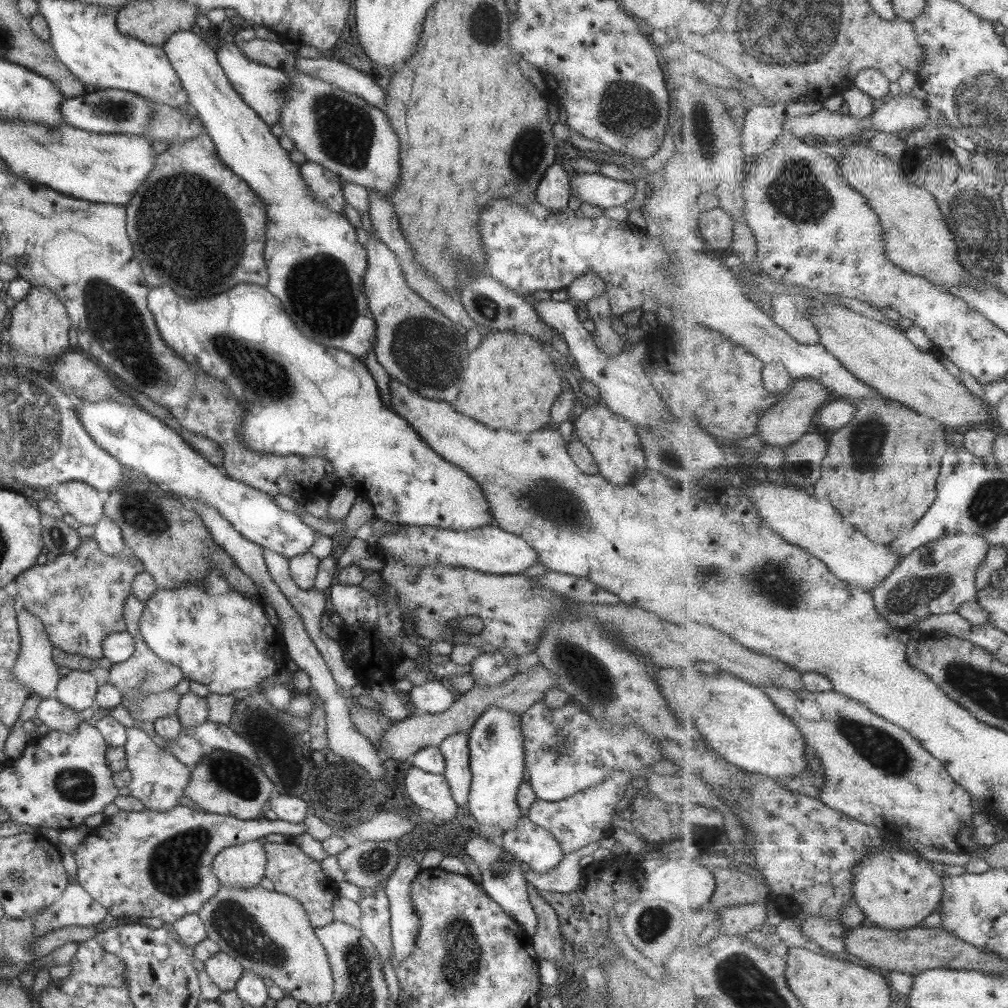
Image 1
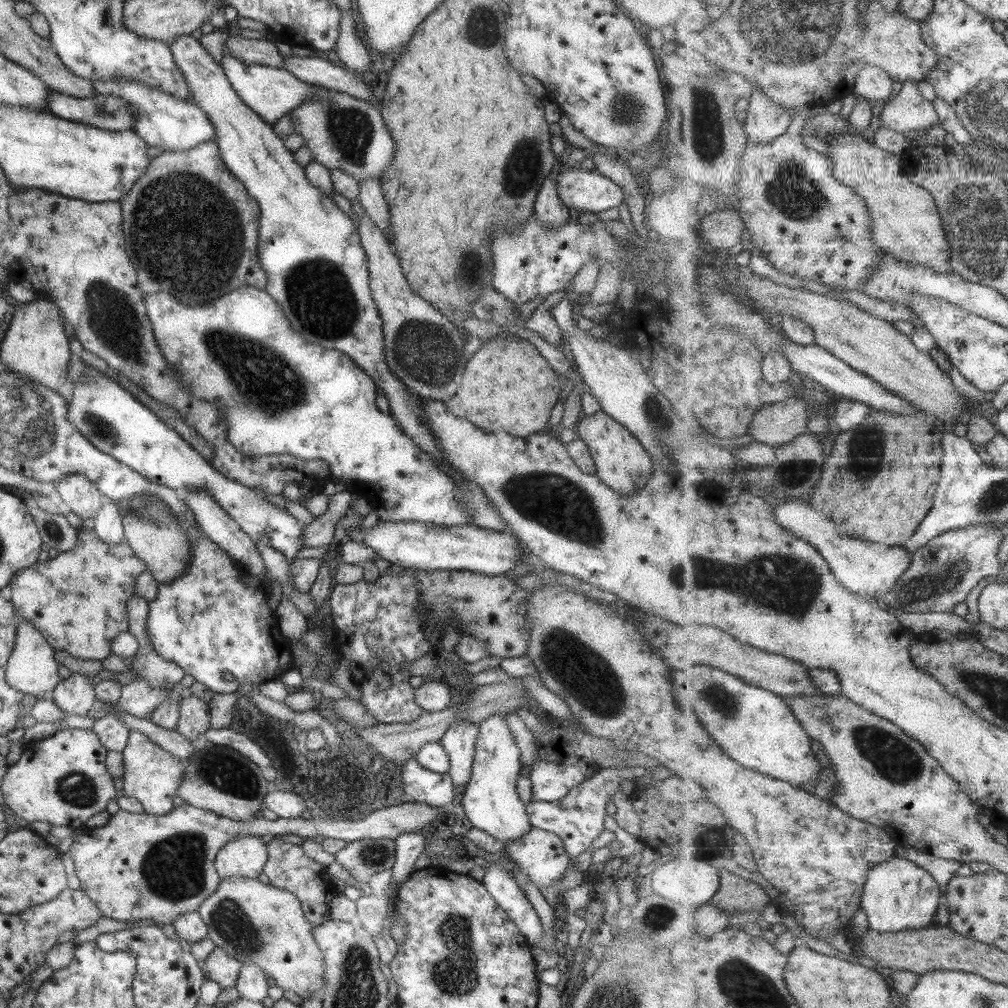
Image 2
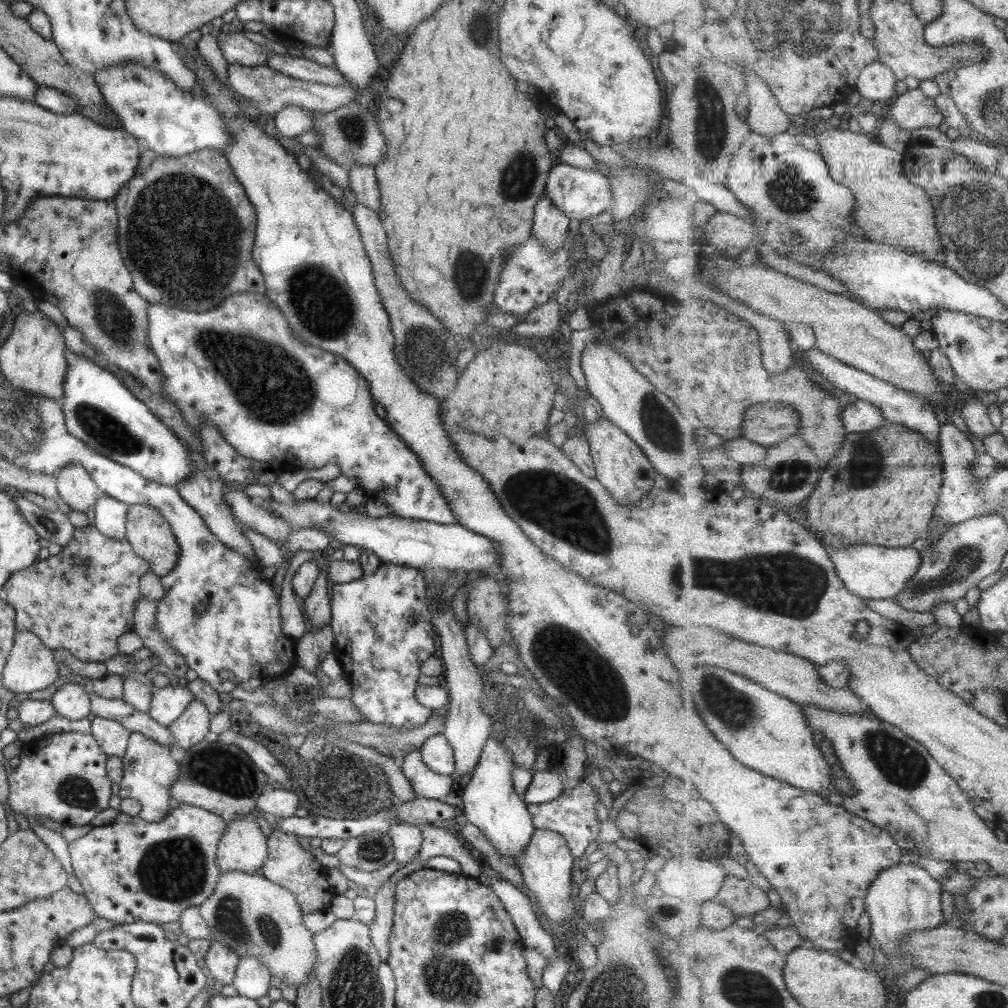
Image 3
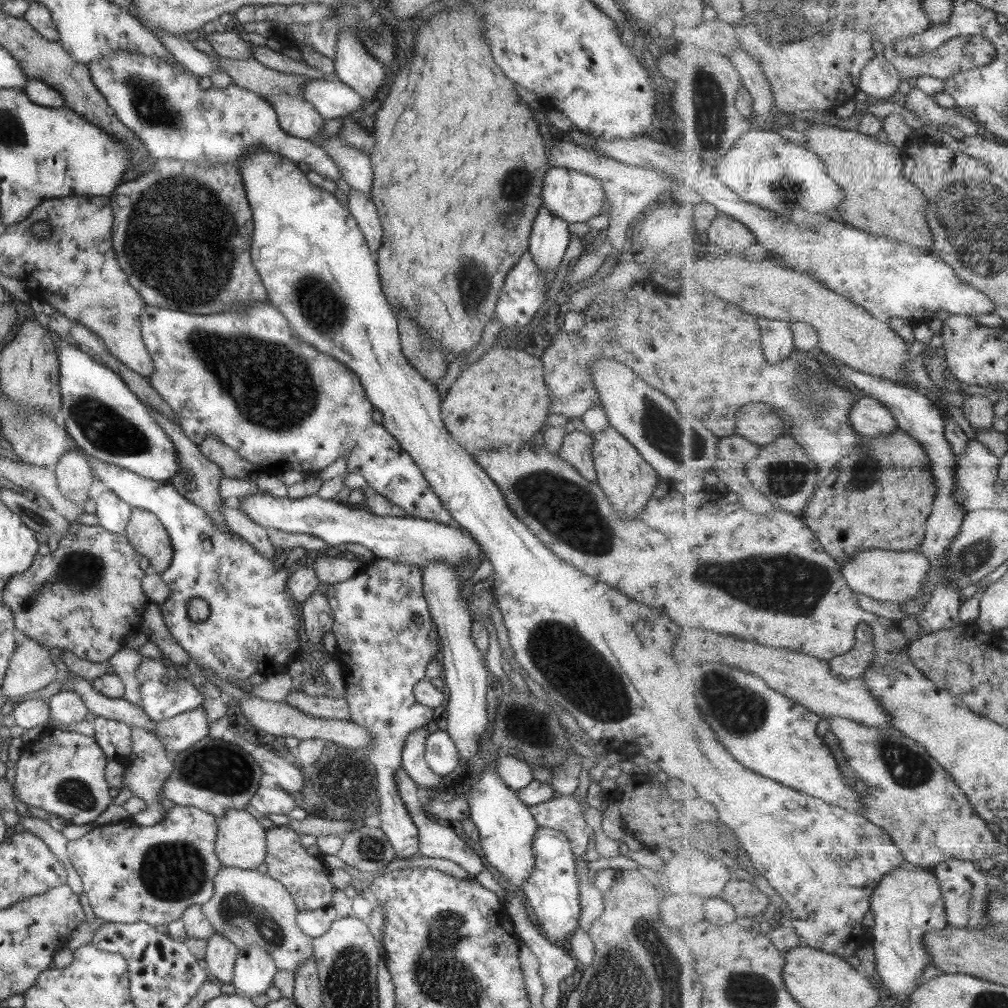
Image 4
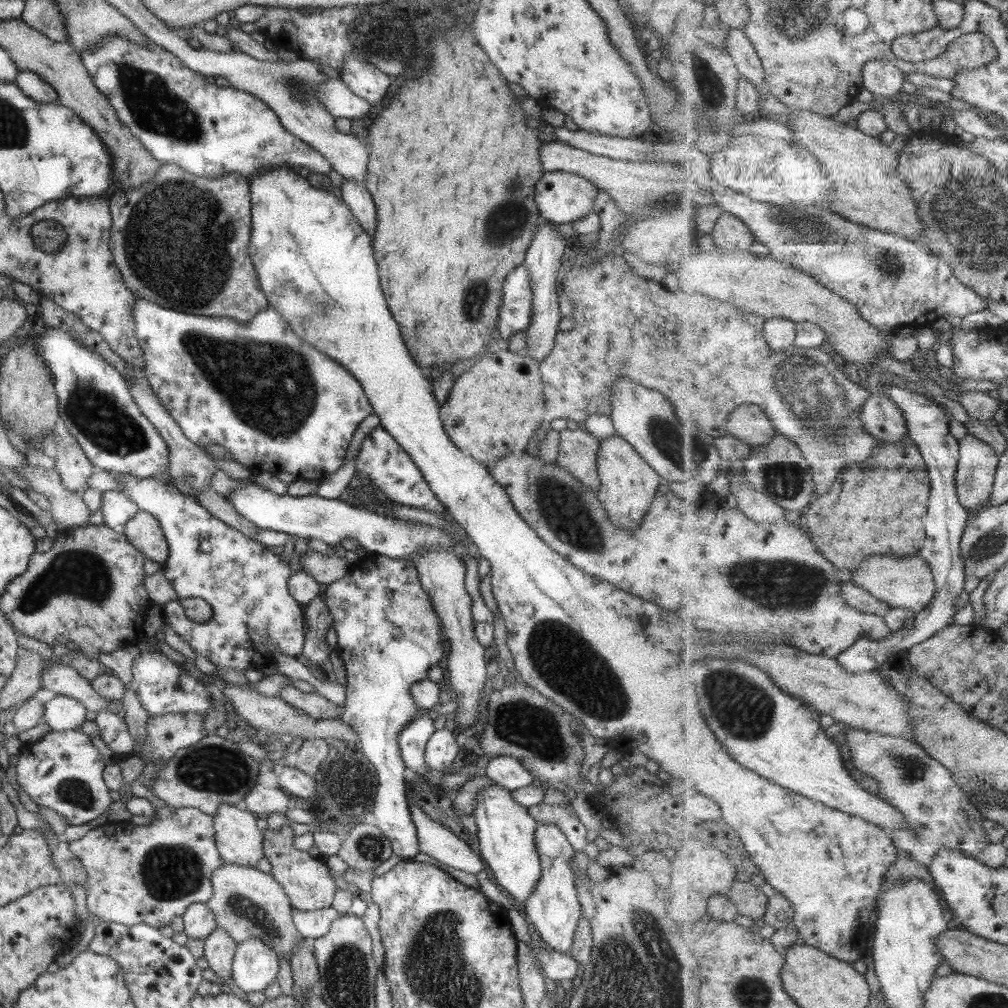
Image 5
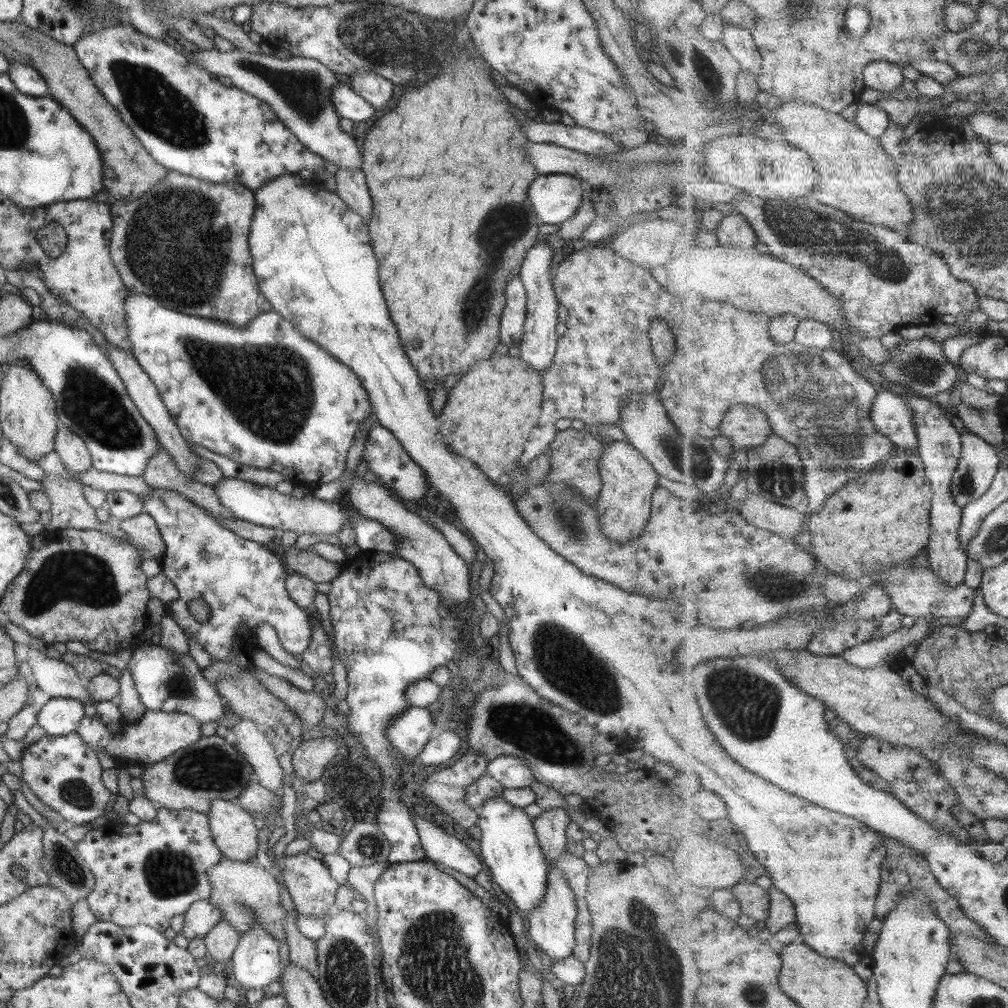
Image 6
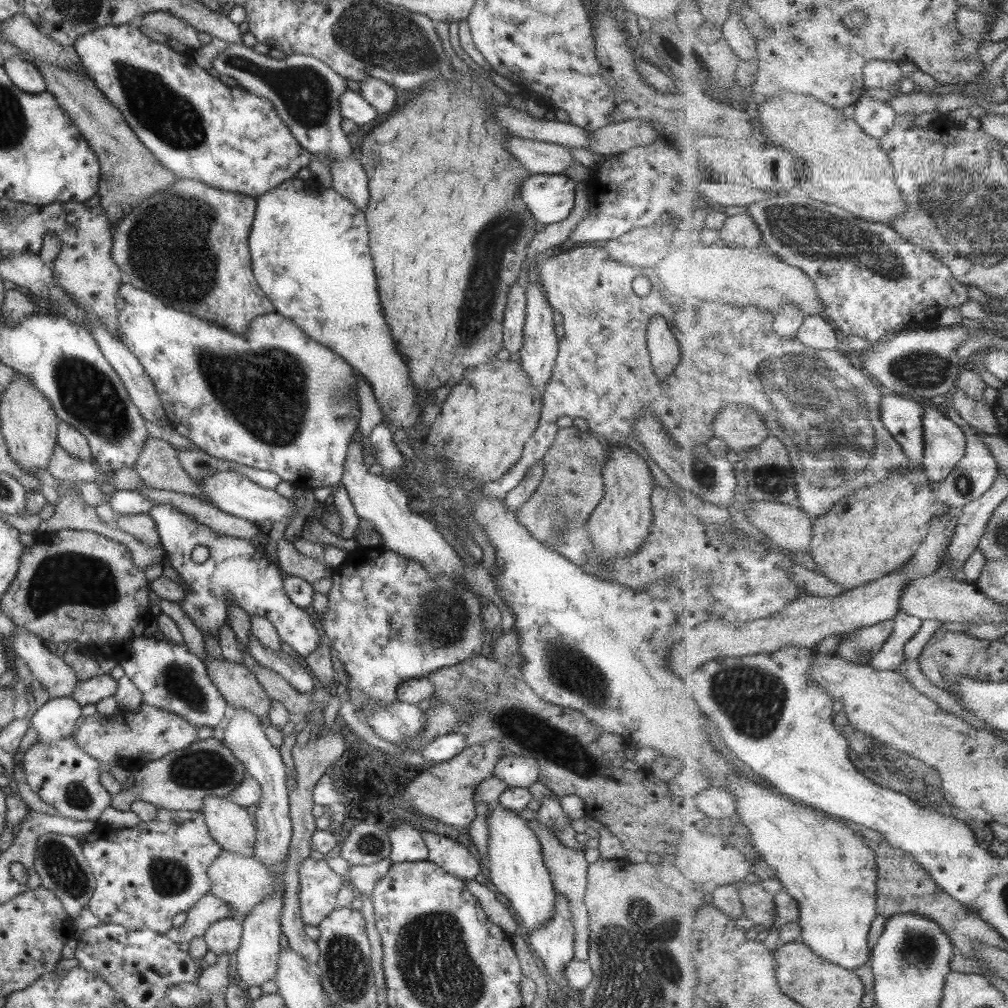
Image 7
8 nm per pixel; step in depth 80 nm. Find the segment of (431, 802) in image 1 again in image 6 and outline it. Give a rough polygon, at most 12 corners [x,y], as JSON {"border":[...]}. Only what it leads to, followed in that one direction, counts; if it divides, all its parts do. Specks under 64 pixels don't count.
{"border":[[408,705],[385,738],[405,763],[423,751],[434,715]]}

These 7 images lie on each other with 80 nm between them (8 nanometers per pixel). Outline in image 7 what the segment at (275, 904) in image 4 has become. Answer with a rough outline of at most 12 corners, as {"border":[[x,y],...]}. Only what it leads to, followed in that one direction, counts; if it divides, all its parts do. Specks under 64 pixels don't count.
{"border":[[222,851],[207,867],[209,892],[242,920],[274,882],[254,857]]}

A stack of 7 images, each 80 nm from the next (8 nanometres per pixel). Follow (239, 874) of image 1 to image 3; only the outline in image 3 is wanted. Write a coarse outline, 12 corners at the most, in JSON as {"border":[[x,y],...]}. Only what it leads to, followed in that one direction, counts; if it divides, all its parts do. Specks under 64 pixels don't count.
{"border":[[230,819],[216,844],[219,874],[254,874],[267,859],[257,823]]}

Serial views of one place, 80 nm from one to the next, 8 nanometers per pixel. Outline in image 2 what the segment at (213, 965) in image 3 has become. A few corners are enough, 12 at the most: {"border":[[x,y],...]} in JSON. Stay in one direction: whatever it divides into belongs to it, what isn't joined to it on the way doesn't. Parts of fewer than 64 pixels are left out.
{"border":[[216,946],[204,960],[209,980],[234,986],[241,962]]}

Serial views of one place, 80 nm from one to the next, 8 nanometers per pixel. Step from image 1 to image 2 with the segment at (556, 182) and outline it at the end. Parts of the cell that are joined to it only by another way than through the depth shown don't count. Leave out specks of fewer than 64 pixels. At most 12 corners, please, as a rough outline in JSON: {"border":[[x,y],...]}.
{"border":[[555,174],[541,183],[534,202],[540,226],[569,218],[557,192]]}

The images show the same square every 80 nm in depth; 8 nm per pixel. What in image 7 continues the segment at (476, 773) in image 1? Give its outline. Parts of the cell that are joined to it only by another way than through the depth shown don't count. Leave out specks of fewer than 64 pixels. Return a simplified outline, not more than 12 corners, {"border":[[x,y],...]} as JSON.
{"border":[[516,811],[486,816],[488,883],[523,934],[552,913],[540,842]]}

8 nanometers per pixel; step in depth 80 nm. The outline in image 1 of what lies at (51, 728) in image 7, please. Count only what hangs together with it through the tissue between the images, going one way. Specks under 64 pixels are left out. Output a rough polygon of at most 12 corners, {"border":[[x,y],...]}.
{"border":[[73,667],[58,680],[54,697],[80,714],[94,707],[91,671]]}

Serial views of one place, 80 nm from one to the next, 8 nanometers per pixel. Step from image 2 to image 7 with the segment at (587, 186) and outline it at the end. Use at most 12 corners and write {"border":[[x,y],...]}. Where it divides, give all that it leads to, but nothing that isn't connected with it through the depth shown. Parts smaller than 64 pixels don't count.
{"border":[[530,174],[519,198],[537,222],[569,216],[576,183]]}

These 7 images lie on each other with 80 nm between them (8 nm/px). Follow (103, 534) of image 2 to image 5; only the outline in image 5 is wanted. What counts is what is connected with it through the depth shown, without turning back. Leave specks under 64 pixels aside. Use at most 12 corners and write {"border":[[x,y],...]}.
{"border":[[120,491],[101,493],[102,524],[121,529],[139,509]]}

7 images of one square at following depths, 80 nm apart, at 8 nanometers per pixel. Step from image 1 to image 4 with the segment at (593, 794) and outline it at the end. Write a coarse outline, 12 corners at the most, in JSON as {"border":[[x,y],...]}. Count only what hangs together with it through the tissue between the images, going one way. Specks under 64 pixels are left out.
{"border":[[573,794],[528,806],[538,827],[563,833],[575,858],[594,830]]}

